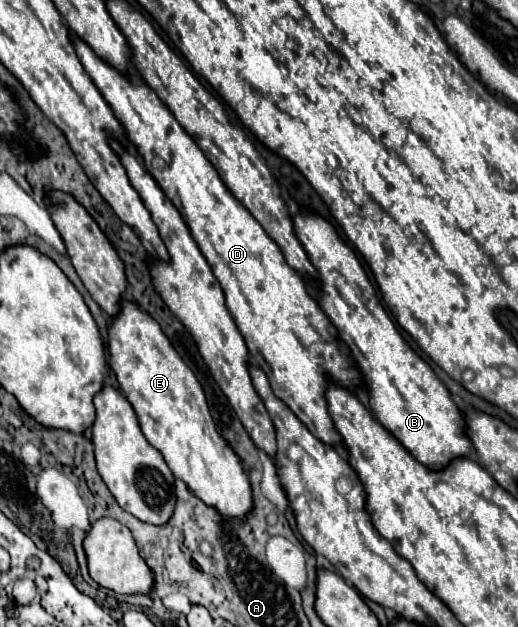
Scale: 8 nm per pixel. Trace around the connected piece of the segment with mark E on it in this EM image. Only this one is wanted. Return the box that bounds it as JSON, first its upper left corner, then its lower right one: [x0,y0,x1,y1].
[108,302,254,520]

